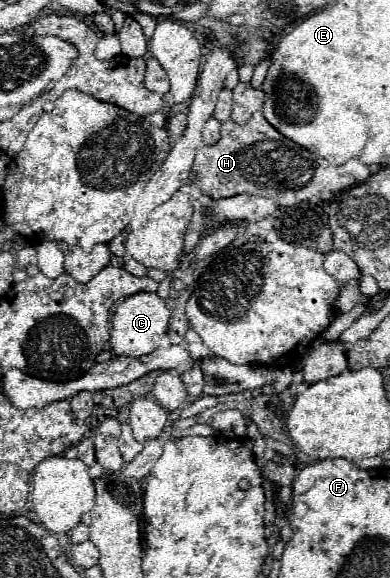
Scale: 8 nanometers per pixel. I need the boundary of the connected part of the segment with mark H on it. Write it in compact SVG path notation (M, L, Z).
M255 113L253 119L245 125L225 121L221 125L219 143L199 147L193 169L203 195L223 199L233 197L237 193L255 193L271 197L281 207L299 203L299 201L285 201L285 193L321 193L331 199L335 193L367 181L373 173L359 159L349 159L345 165L337 167L329 165L323 157L315 157L315 153L283 137L275 127L267 123L267 119L261 113Z

